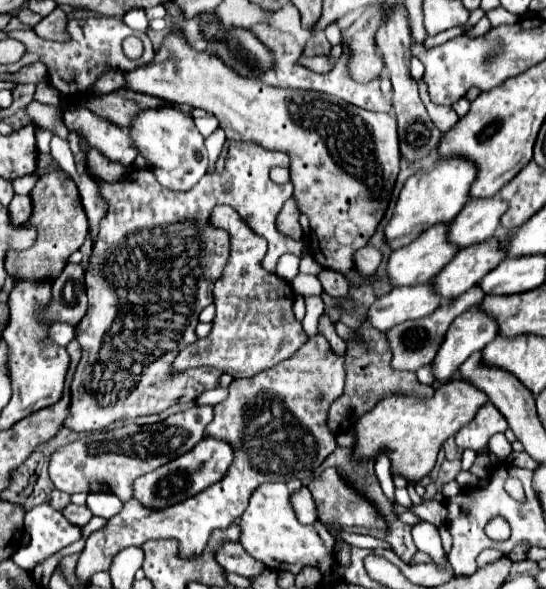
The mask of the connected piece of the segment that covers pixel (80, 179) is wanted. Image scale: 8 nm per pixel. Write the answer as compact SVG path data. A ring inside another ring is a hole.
M74 174L74 182L80 190L80 196L82 196L82 204L84 204L84 210L88 214L88 220L90 220L90 238L92 238L92 244L96 242L96 232L98 232L98 224L100 220L106 216L108 212L108 204L106 200L100 196L100 190L98 190L98 184L92 180L92 176L88 174Z

